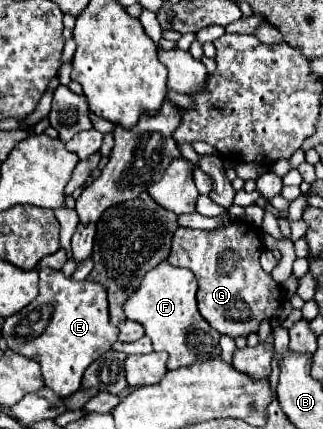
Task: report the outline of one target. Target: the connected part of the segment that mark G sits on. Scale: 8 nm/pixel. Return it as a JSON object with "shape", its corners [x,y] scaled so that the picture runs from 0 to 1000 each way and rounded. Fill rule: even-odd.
{"shape":[[[712,515],[706,524],[687,524],[663,538],[625,538],[625,534],[582,534],[551,529],[533,552],[533,580],[520,594],[520,613],[545,622],[582,622],[607,650],[613,650],[613,720],[625,739],[687,781],[712,786],[768,786],[774,776],[799,772],[799,758],[811,744],[836,744],[842,730],[873,711],[879,688],[867,664],[842,650],[836,636],[817,636],[805,622],[805,594],[811,594],[811,557],[793,524],[762,515]]]}

